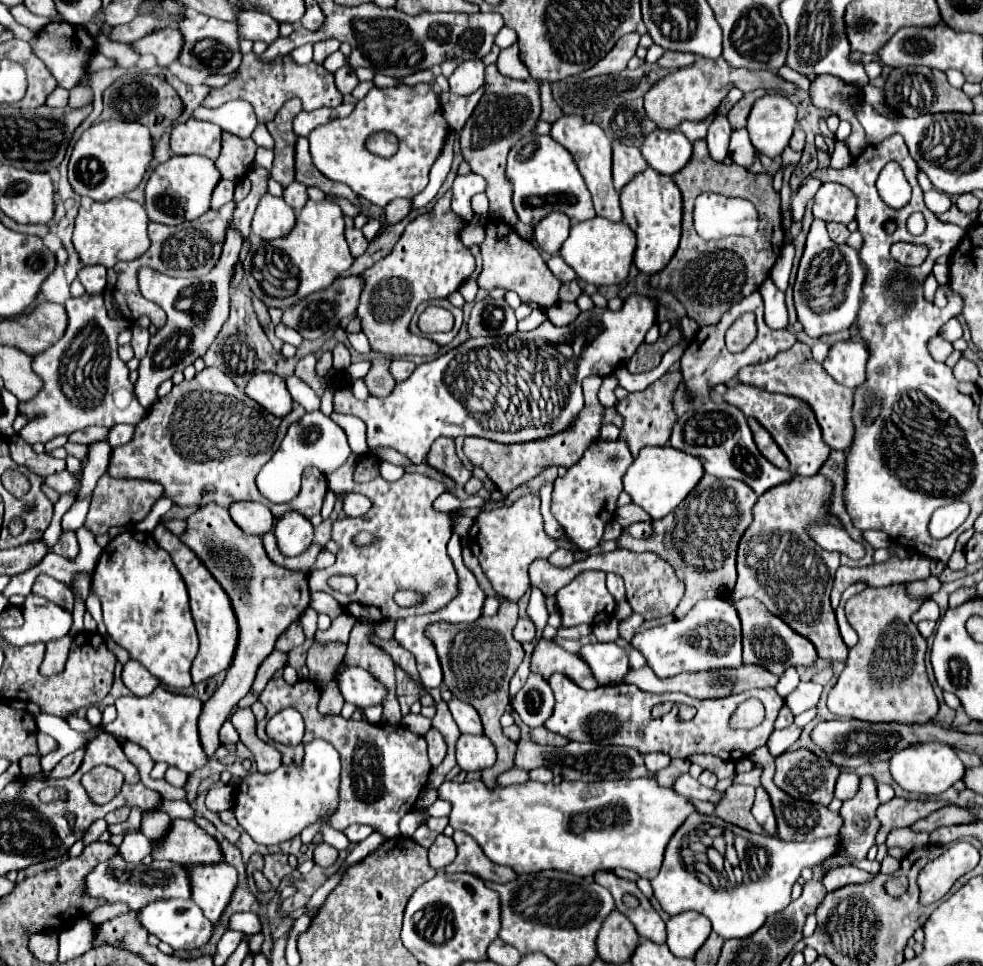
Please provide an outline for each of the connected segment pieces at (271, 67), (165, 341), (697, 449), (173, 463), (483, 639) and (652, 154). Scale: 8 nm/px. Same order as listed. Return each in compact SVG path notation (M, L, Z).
M254 52L244 54L244 58L248 58L248 62L238 66L234 78L226 86L210 90L208 96L202 100L202 106L218 108L228 100L248 100L254 106L258 120L262 124L268 124L276 116L276 112L282 108L282 104L290 98L300 98L304 110L308 112L322 106L336 108L342 104L342 94L334 84L334 74L330 74L322 64L310 62L300 66L292 60L292 56L276 56L274 60L264 62Z
M228 232L220 260L208 274L200 278L172 278L152 268L138 270L138 286L142 296L156 302L168 316L166 324L154 336L150 336L148 354L140 360L140 368L138 368L140 378L134 384L134 394L140 404L154 404L158 384L172 378L176 370L184 370L196 358L204 356L208 346L220 332L224 320L228 318L230 288L232 288L234 268L238 264L240 246L242 246L240 236L232 236L232 232Z
M704 400L700 406L684 412L672 426L670 446L698 458L702 462L706 474L712 474L716 478L742 480L758 496L764 494L766 490L770 490L778 484L790 482L794 478L790 470L776 468L758 452L758 448L752 440L752 432L746 424L746 416L738 408L732 408L732 404Z
M204 368L192 380L174 384L170 394L150 408L148 416L136 426L132 442L112 450L108 474L112 478L160 482L166 490L164 496L172 498L178 506L200 508L216 502L228 508L236 500L254 500L266 504L276 518L286 510L298 510L306 518L312 518L314 514L320 514L320 506L328 490L326 478L320 470L304 476L304 482L314 486L302 486L300 494L292 502L272 504L256 488L260 468L280 446L288 424L296 422L304 412L306 410L300 404L294 404L288 416L272 416L238 390L230 376L218 368Z
M500 602L500 610L496 616L480 618L472 624L432 624L428 628L430 640L436 644L436 652L442 664L444 672L444 684L446 688L460 700L474 706L482 718L484 734L492 740L496 746L498 758L494 766L482 770L482 782L490 788L496 786L496 776L510 770L514 766L514 754L516 754L516 742L506 738L500 728L500 716L510 704L510 692L508 684L512 674L516 672L518 664L524 658L522 644L512 638L512 630L518 620L518 604L514 602Z
M656 128L646 136L642 144L642 156L646 164L660 174L676 174L692 156L692 142L680 130Z

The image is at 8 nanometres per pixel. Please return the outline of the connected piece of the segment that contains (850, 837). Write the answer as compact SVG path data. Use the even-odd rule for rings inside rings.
M864 774L860 778L860 788L854 798L846 800L840 808L840 814L844 816L844 826L842 826L842 836L844 836L844 852L846 856L852 858L866 858L866 852L876 844L876 832L880 828L880 822L876 818L876 808L880 806L880 800L876 796L876 778L872 774Z

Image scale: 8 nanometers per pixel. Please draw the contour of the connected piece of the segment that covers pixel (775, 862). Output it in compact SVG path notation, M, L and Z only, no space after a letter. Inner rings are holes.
M694 812L686 818L686 822L674 832L672 840L668 842L660 874L652 880L652 888L654 888L654 896L660 902L662 910L666 910L670 916L686 912L686 910L696 910L710 920L712 930L716 930L722 938L726 938L726 940L728 938L746 938L752 932L756 932L766 922L768 916L784 910L790 904L792 886L800 878L800 872L804 868L812 868L816 864L822 864L824 860L836 856L840 852L840 848L842 848L840 832L832 834L832 836L826 836L826 838L812 840L812 842L786 842L786 840L780 840L780 838L770 838L770 836L760 836L760 834L752 834L752 832L746 832L746 830L738 830L734 824L728 824L728 822L724 822L716 816L704 816L704 814ZM702 822L710 822L712 826L728 828L728 830L744 836L750 844L766 848L766 852L768 852L766 872L758 874L756 870L752 870L752 878L746 876L750 882L736 884L732 890L724 890L724 888L714 890L712 886L702 884L692 872L688 872L684 868L684 862L682 862L682 856L680 856L682 838Z

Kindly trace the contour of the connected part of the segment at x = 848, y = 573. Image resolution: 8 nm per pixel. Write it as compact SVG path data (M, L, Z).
M914 554L910 558L892 556L882 564L870 564L864 568L840 566L834 576L834 586L830 594L832 608L838 608L842 592L856 582L864 582L868 586L890 586L908 580L924 580L930 576L930 562L932 560L928 560L926 556Z

